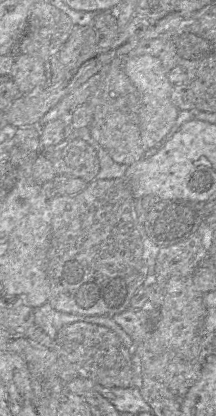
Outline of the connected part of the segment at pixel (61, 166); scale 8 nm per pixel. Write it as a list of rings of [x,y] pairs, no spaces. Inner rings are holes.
[[[79,137],[76,139],[64,139],[58,145],[42,150],[41,154],[52,163],[57,175],[81,178],[90,183],[96,179],[100,171],[100,161],[97,151]]]

